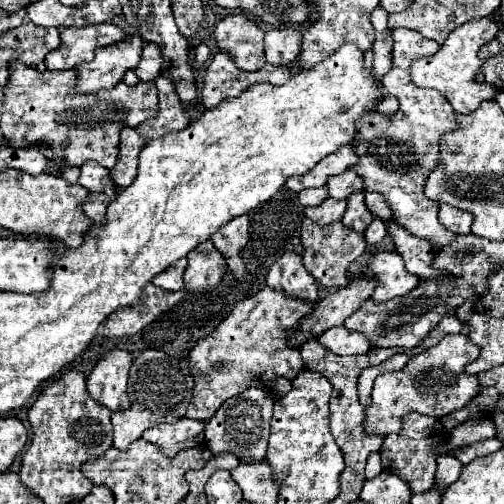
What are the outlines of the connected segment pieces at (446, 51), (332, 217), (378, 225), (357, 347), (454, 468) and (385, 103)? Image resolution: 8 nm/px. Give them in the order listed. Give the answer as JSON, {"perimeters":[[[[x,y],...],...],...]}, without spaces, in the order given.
{"perimeters":[[[[485,15],[481,19],[471,19],[463,25],[459,25],[455,31],[449,33],[447,41],[441,45],[441,49],[427,59],[419,59],[415,65],[411,65],[411,79],[419,87],[431,87],[441,91],[443,97],[453,105],[457,113],[471,113],[475,107],[479,107],[481,101],[493,99],[497,89],[491,83],[479,83],[477,73],[481,71],[483,61],[477,57],[477,51],[483,43],[495,39],[499,31],[499,23],[495,15]]],[[[325,199],[319,207],[309,207],[305,209],[305,215],[313,221],[317,221],[319,225],[331,225],[335,221],[341,221],[343,213],[345,213],[345,207],[347,203],[345,201],[339,201],[339,199]]],[[[375,217],[373,223],[369,225],[369,229],[365,231],[367,243],[379,243],[385,235],[387,235],[387,225],[385,225],[385,221],[381,221],[381,219]]],[[[331,327],[321,333],[317,341],[335,355],[365,355],[371,347],[361,333],[347,331],[345,327]]],[[[445,453],[437,457],[437,485],[441,487],[441,491],[445,491],[461,473],[463,463],[455,459],[453,453]]],[[[383,95],[383,97],[379,99],[379,103],[377,103],[377,111],[383,113],[383,115],[393,115],[397,109],[399,109],[399,103],[397,103],[397,99],[391,97],[391,95]]]]}

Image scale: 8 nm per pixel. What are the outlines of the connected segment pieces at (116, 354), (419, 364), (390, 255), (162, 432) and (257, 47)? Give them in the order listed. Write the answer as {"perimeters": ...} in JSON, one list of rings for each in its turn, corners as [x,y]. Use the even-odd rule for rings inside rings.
{"perimeters":[[[[125,349],[107,351],[97,361],[87,379],[87,391],[91,393],[91,397],[113,411],[127,407],[127,403],[131,403],[127,397],[127,373],[131,363],[133,359],[129,351]]],[[[455,333],[443,337],[435,347],[411,357],[405,369],[379,375],[373,385],[371,405],[365,407],[365,433],[383,437],[391,435],[403,427],[403,415],[411,411],[441,419],[451,411],[463,409],[479,393],[479,377],[465,371],[475,357],[479,357],[479,345],[463,333]]],[[[395,251],[377,253],[365,273],[377,279],[377,287],[371,295],[371,299],[375,299],[377,303],[385,303],[393,297],[407,295],[421,283],[417,275],[411,275],[405,269],[403,259]]],[[[181,417],[177,423],[163,423],[159,427],[151,427],[143,433],[143,439],[163,447],[167,455],[175,455],[181,449],[199,447],[203,443],[205,421],[193,421]]],[[[229,15],[215,27],[215,41],[219,49],[235,55],[235,65],[243,71],[257,71],[265,63],[263,51],[265,31],[247,15]]]]}

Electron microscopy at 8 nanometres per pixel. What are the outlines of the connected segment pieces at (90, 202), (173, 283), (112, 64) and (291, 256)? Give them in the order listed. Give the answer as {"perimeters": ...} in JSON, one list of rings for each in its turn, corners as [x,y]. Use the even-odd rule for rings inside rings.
{"perimeters":[[[[91,193],[91,199],[87,199],[87,203],[83,203],[85,215],[91,217],[95,225],[103,223],[107,201],[111,201],[111,197],[105,197],[105,195],[99,195],[99,193]]],[[[179,259],[179,263],[173,263],[171,267],[167,267],[167,271],[155,275],[153,285],[161,287],[165,291],[181,291],[185,269],[187,269],[187,259]]],[[[129,35],[123,43],[101,47],[95,51],[95,59],[75,67],[77,83],[75,93],[97,93],[99,89],[115,87],[127,69],[135,69],[139,63],[143,41],[139,35]]],[[[287,251],[279,255],[279,259],[269,267],[267,285],[273,289],[283,289],[289,291],[289,295],[297,295],[307,301],[317,301],[317,283],[311,273],[307,273],[301,255]]]]}

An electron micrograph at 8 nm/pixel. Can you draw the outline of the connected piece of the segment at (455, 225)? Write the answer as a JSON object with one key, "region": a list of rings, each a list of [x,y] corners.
{"region":[[[441,205],[441,209],[439,209],[439,221],[451,233],[467,235],[467,233],[471,233],[473,217],[471,217],[471,213],[463,211],[463,209],[457,209],[457,207],[451,207],[451,205]]]}

